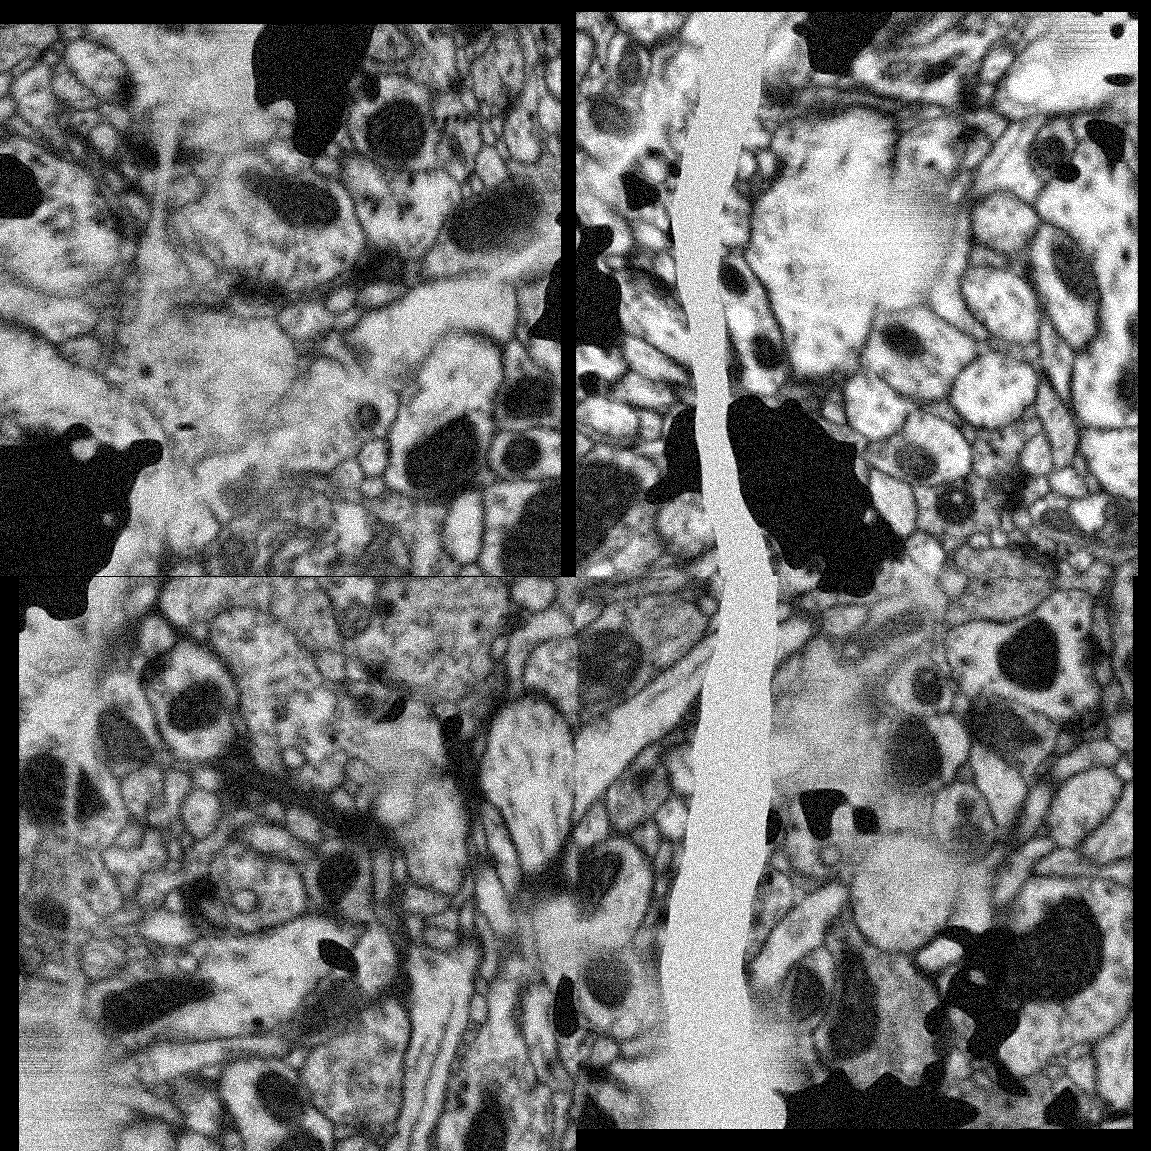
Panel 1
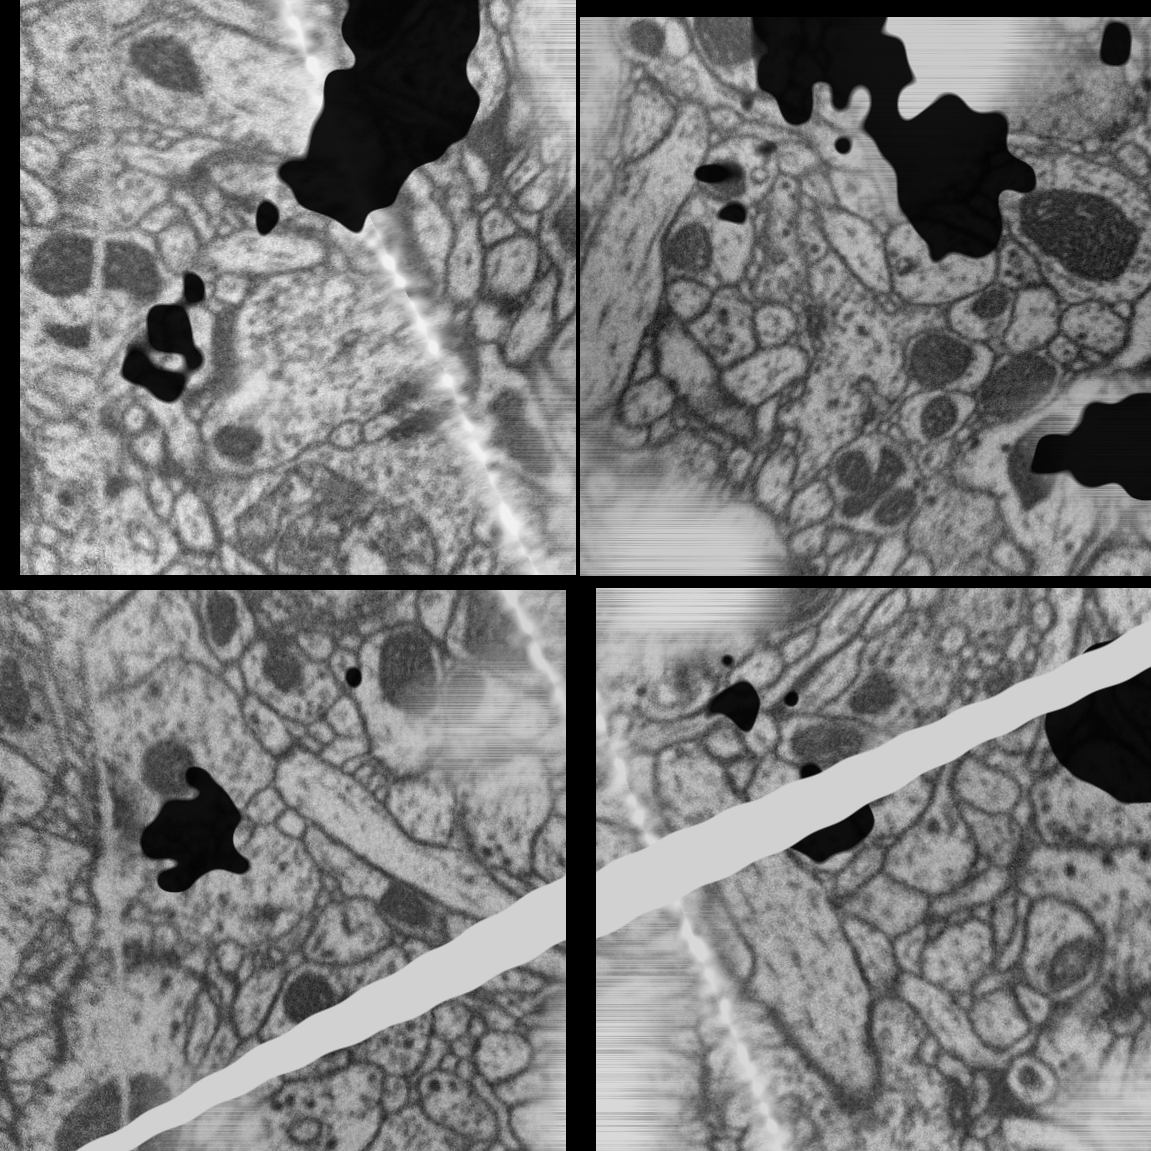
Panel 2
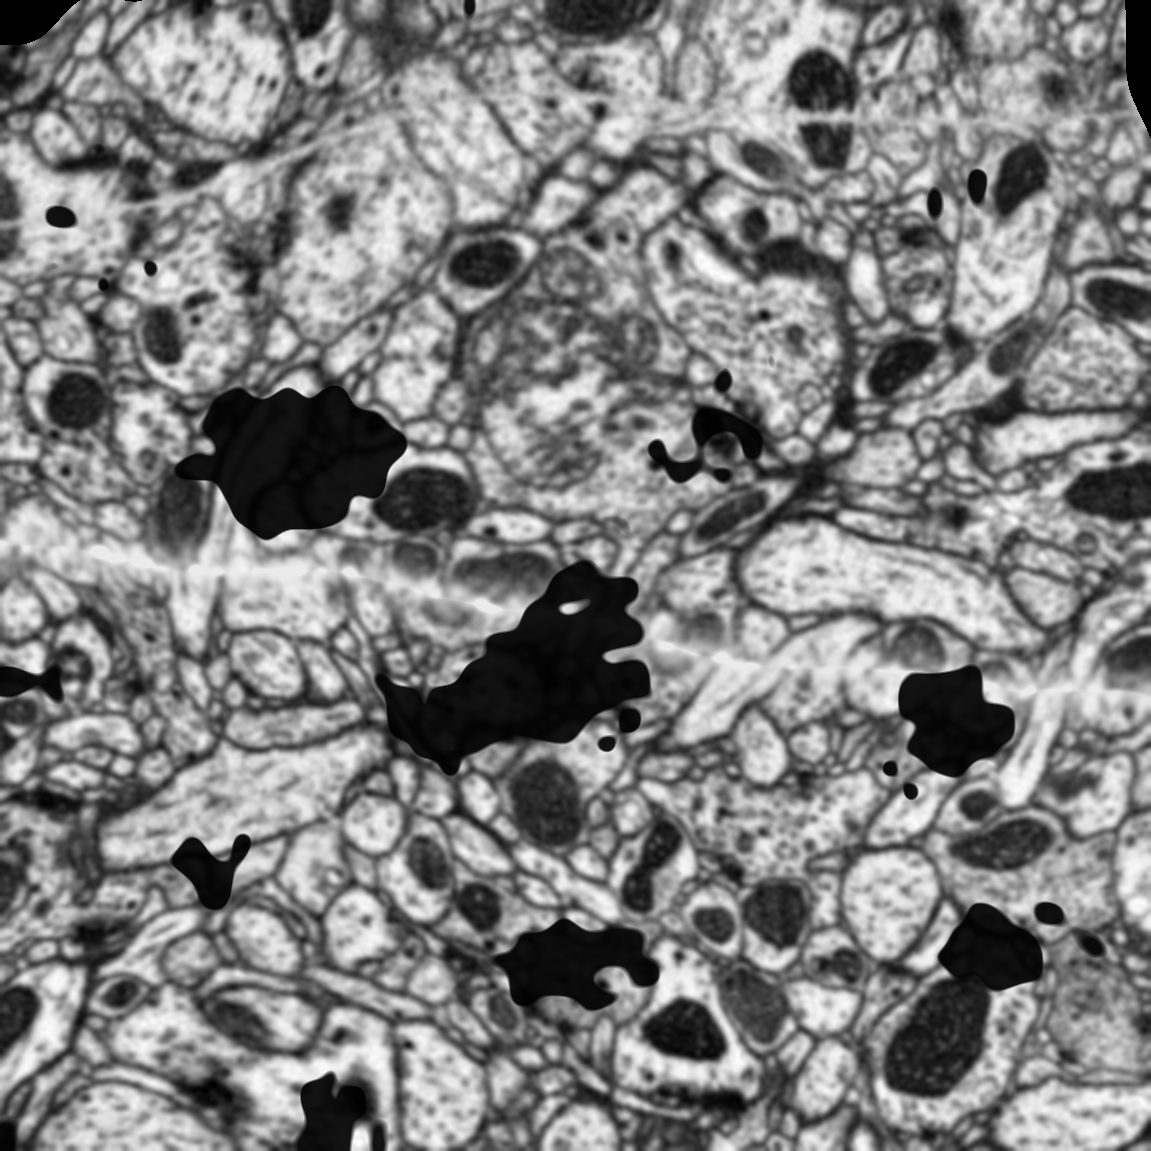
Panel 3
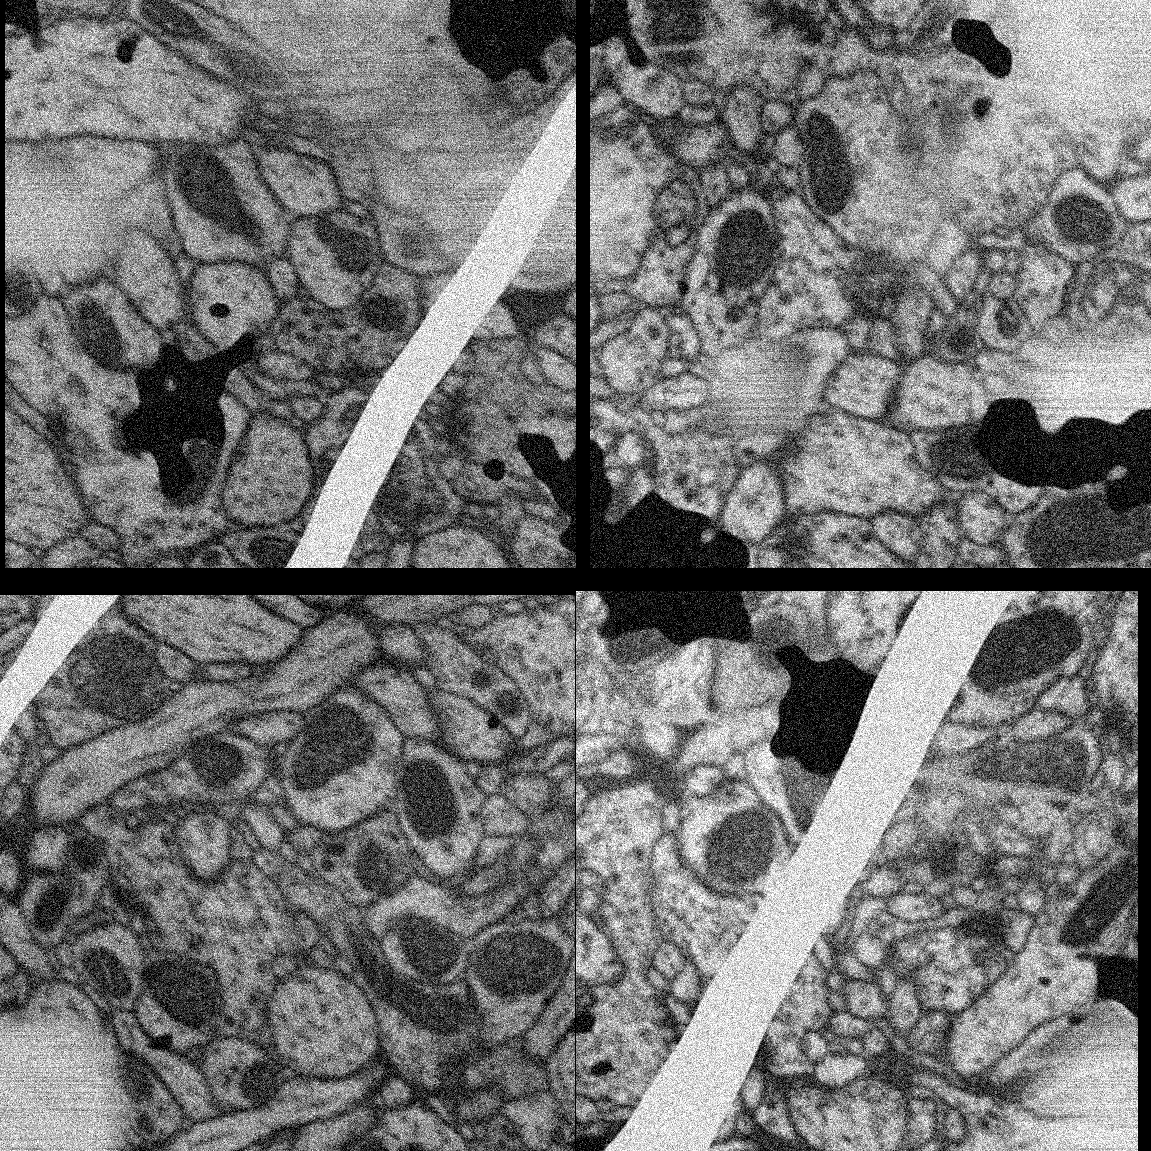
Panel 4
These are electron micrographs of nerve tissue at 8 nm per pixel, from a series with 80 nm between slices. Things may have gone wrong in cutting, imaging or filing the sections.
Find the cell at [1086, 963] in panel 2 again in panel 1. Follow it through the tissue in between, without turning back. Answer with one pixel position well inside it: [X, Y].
[1063, 280]

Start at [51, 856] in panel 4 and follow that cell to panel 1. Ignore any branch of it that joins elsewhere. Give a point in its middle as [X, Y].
[841, 620]

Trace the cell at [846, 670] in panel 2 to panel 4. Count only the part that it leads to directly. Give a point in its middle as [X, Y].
[407, 246]

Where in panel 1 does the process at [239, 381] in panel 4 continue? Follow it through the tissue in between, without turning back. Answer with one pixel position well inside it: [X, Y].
[1056, 359]

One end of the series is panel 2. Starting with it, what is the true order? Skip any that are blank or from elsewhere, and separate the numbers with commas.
2, 3, 1, 4

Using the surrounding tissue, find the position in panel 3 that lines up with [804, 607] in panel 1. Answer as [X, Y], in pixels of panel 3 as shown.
[615, 770]

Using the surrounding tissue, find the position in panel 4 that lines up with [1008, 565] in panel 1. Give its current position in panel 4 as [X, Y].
[477, 406]

